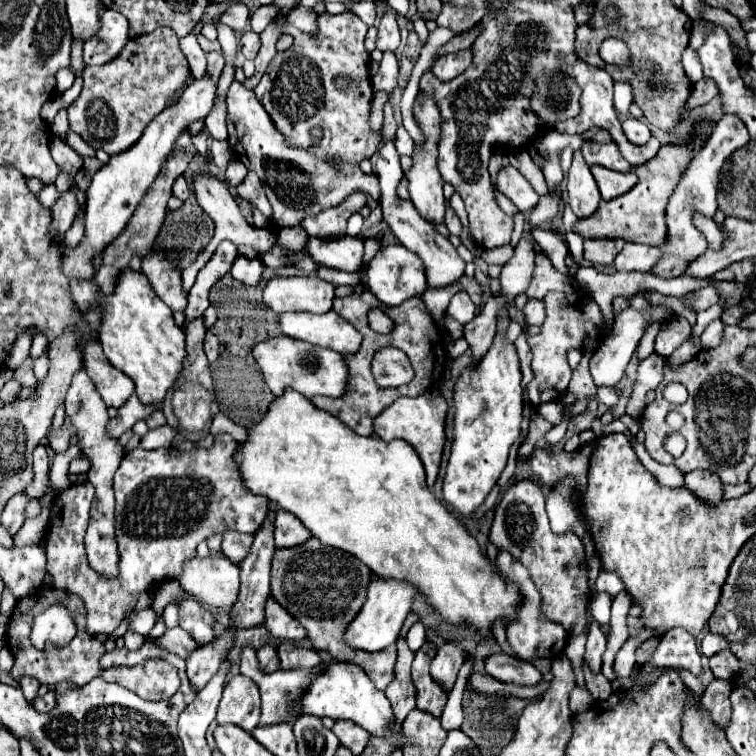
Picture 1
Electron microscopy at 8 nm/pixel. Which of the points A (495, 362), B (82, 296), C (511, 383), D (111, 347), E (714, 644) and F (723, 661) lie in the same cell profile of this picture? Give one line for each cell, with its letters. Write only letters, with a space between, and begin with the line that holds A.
A C
B D
E
F

